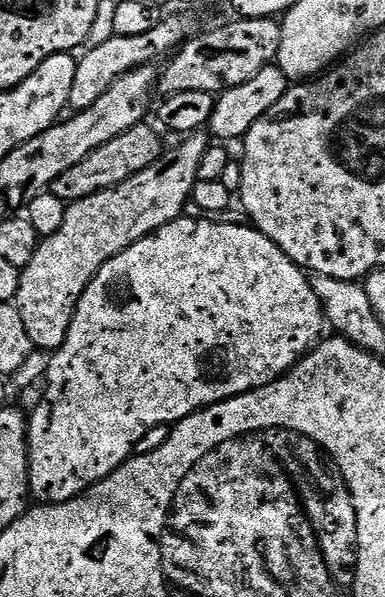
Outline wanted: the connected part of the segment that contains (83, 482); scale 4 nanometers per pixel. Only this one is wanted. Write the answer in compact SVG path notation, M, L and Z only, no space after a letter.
M215 218L187 219L169 222L153 234L141 238L121 254L109 258L109 262L101 266L93 282L89 282L85 294L81 294L65 342L51 356L51 364L47 367L47 389L43 392L43 401L36 406L35 413L30 413L27 422L29 486L31 496L37 498L39 504L60 504L75 496L82 496L86 488L91 488L99 480L107 479L122 464L126 464L131 459L137 442L141 442L141 438L145 438L149 430L162 424L174 426L194 412L273 382L278 376L284 376L298 360L302 360L324 339L325 317L314 283L309 279L308 273L297 267L266 234L246 223L225 224Z

